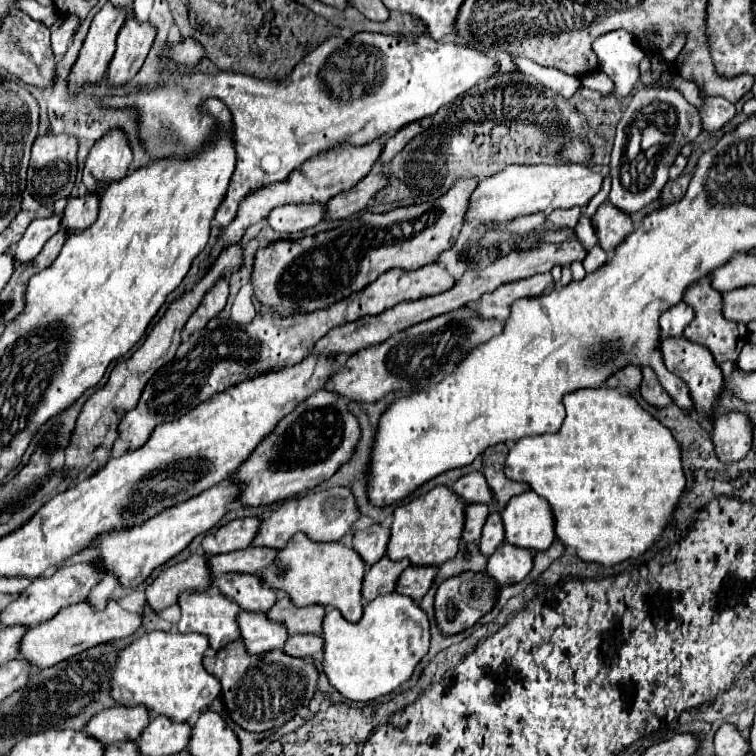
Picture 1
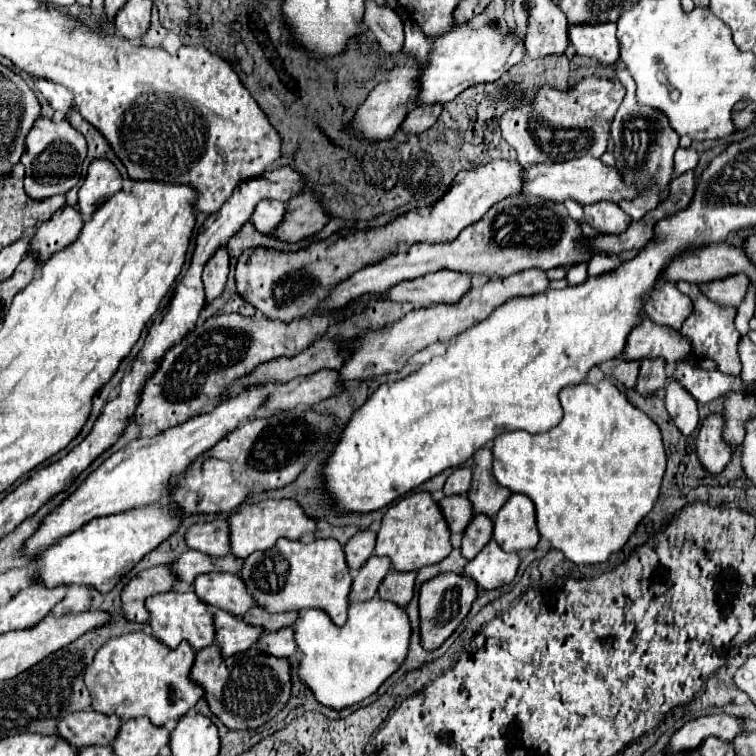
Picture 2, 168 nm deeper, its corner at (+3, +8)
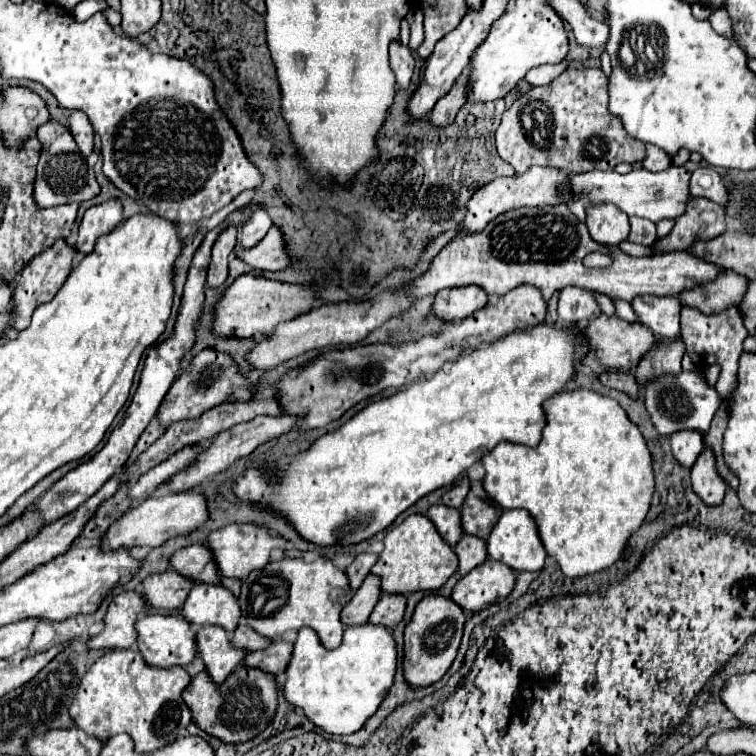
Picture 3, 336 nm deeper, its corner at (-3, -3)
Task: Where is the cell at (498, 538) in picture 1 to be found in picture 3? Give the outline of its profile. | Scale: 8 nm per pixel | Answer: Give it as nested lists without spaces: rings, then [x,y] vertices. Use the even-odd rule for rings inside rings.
[[[462,535],[458,545],[454,547],[460,563],[458,563],[458,573],[466,575],[470,569],[478,567],[482,561],[488,559],[486,555],[486,541],[478,539],[474,535]]]

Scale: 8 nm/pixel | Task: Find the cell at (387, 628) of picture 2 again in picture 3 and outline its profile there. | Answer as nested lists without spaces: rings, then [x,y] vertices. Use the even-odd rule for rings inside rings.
[[[372,623],[350,625],[350,627],[346,627],[344,641],[338,649],[322,647],[322,643],[318,643],[318,635],[314,635],[314,631],[310,631],[308,627],[304,627],[298,633],[294,653],[292,653],[290,665],[286,669],[288,679],[284,685],[284,695],[294,707],[304,709],[306,717],[312,719],[324,731],[336,733],[336,735],[350,735],[350,733],[358,731],[370,715],[376,713],[378,705],[388,695],[388,691],[394,683],[396,665],[398,665],[396,639],[394,639],[392,629],[388,629],[388,627],[380,627],[380,625],[372,625]]]

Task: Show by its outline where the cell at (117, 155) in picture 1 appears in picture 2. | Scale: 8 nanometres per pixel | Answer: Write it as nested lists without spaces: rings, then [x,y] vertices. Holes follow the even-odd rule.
[[[94,160],[88,168],[88,176],[84,186],[78,192],[78,208],[84,220],[88,220],[100,204],[112,198],[116,192],[122,190],[122,178],[112,162],[108,160]]]

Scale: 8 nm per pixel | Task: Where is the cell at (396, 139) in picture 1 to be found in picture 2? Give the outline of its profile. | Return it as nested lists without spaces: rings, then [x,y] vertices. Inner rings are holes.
[[[418,104],[408,112],[402,124],[402,130],[404,132],[424,132],[436,122],[440,112],[442,112],[442,104]]]

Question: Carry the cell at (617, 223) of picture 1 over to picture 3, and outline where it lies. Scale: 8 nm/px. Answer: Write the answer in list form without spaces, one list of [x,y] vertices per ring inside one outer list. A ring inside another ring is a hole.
[[[610,203],[586,207],[586,225],[592,239],[602,245],[620,245],[630,233],[628,217]]]

